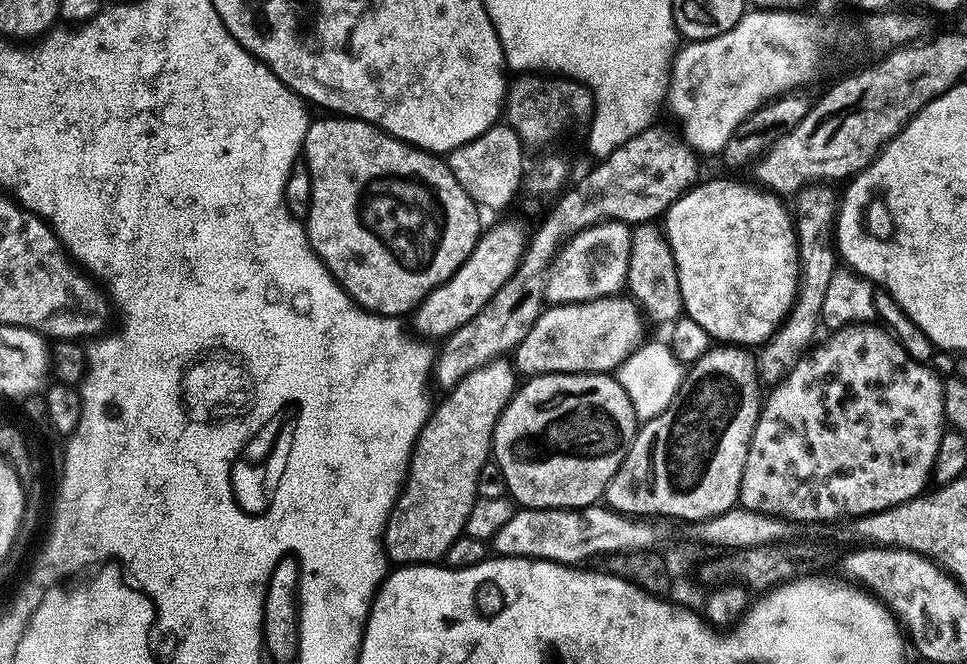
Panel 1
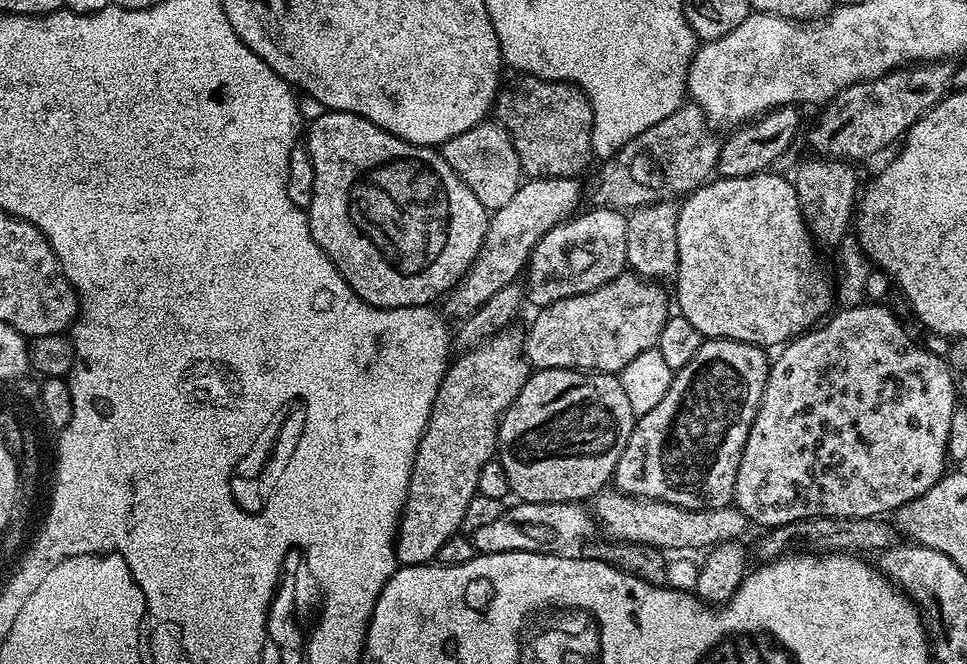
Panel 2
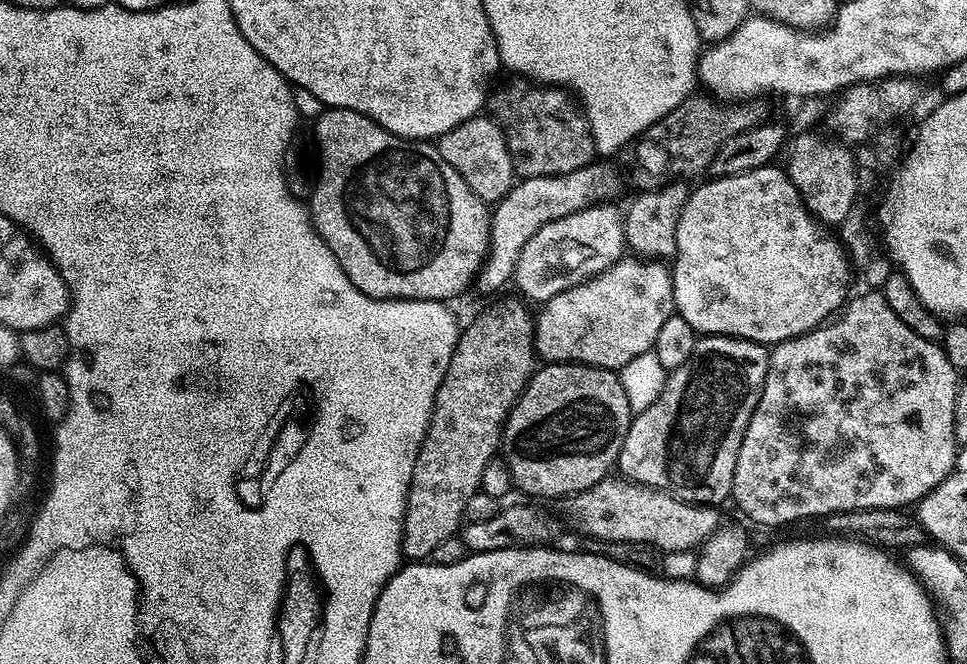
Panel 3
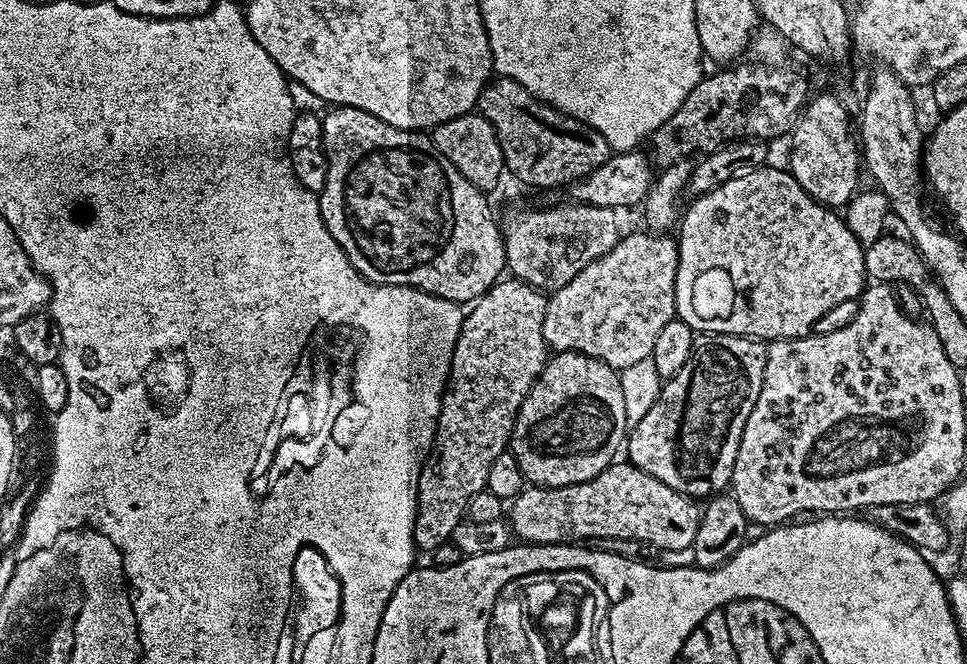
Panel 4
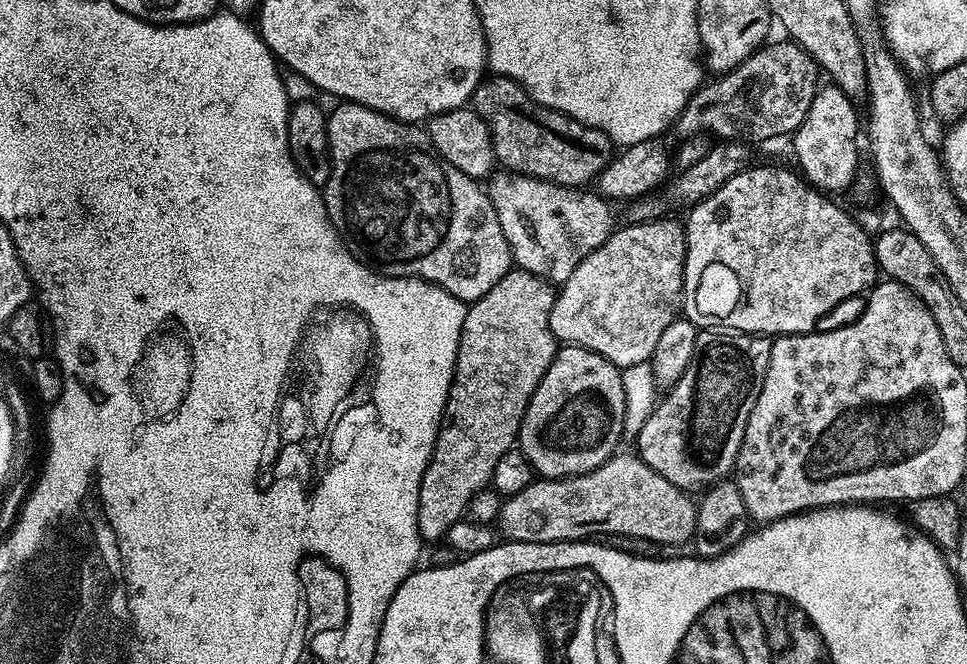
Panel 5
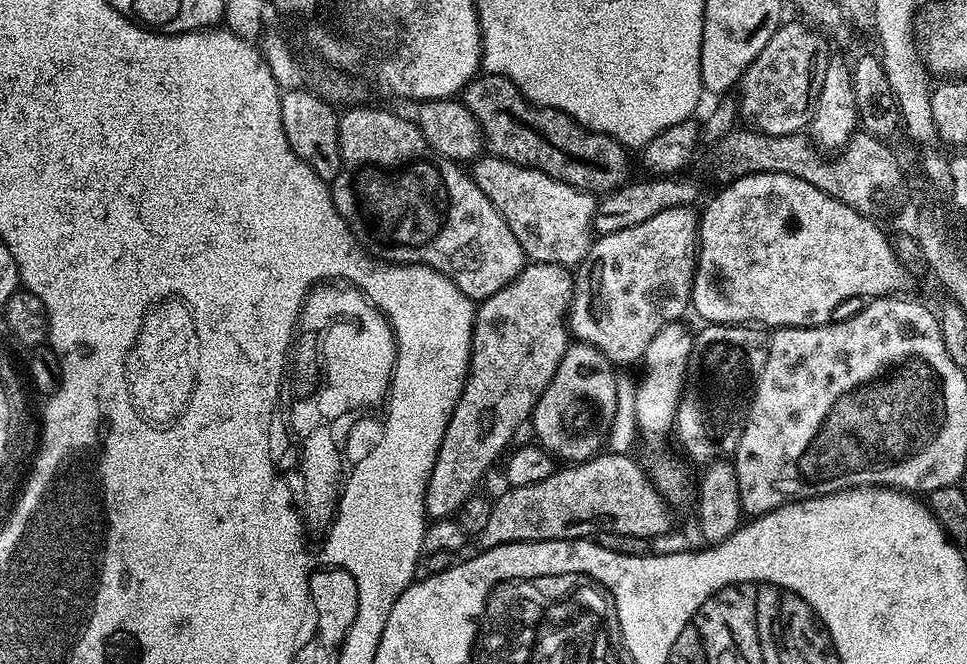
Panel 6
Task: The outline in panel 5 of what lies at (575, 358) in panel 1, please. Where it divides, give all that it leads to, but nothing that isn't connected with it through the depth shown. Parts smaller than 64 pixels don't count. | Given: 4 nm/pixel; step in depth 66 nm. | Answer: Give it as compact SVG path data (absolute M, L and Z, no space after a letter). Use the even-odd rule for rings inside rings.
M663 218L646 221L643 224L625 223L625 228L617 227L612 235L608 237L605 244L598 246L598 250L594 250L586 259L578 262L574 274L570 274L570 278L559 285L556 292L556 301L550 310L550 322L548 325L561 345L576 344L580 348L594 350L598 354L602 354L602 358L606 358L621 370L651 361L654 354L654 346L658 346L658 338L662 338L662 330L666 330L666 326L670 326L670 322L678 319L684 302L684 259L686 258L686 246L688 243L684 237L685 225L681 221L679 224L674 219L676 218Z

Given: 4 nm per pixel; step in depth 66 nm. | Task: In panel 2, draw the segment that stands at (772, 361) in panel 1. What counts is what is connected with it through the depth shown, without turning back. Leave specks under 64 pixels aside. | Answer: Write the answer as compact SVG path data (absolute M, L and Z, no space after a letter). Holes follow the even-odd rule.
M812 158L802 163L792 181L798 194L800 209L813 241L821 248L839 247L847 235L846 226L851 223L858 198L856 174L847 161Z

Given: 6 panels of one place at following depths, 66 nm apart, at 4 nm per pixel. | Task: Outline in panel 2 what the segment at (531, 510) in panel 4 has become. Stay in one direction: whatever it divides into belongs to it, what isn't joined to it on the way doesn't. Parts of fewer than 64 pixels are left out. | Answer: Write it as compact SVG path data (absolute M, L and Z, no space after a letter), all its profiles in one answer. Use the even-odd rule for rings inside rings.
M619 490L596 493L590 504L593 521L605 537L613 540L642 542L661 550L668 548L711 549L723 540L740 540L750 522L735 506L726 508L679 508L661 500L646 500L643 496L628 496Z

